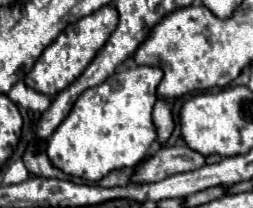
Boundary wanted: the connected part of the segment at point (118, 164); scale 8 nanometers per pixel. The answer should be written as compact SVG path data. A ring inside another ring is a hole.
M130 65L122 73L116 71L104 83L84 91L78 97L78 101L74 103L68 117L56 127L56 131L48 139L46 153L48 153L50 161L54 163L54 167L58 167L60 171L64 171L68 175L74 175L74 177L82 177L82 179L88 179L88 181L98 181L114 169L134 167L136 163L140 163L148 155L150 145L156 141L156 125L152 121L152 107L158 99L156 97L156 87L158 87L162 75L164 73L160 71L160 67Z

